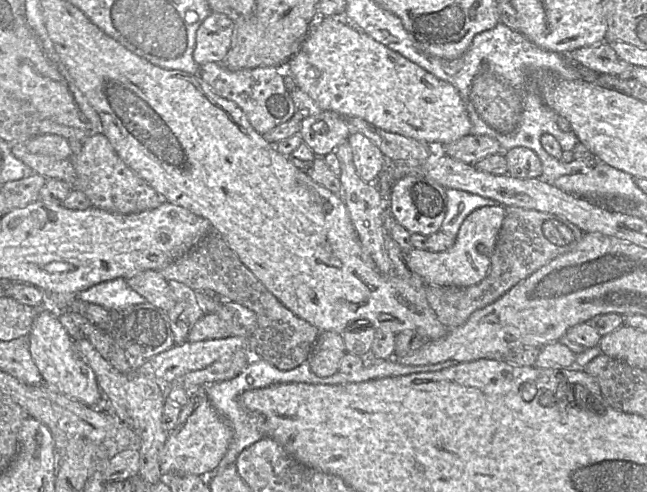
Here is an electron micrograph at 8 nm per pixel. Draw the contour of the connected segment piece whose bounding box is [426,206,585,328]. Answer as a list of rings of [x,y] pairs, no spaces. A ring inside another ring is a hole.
[[[513,206],[505,207],[505,211],[491,258],[491,268],[483,281],[469,287],[427,285],[427,301],[444,326],[455,328],[463,325],[474,311],[497,301],[551,260],[572,251],[585,234],[576,225],[557,215]]]

